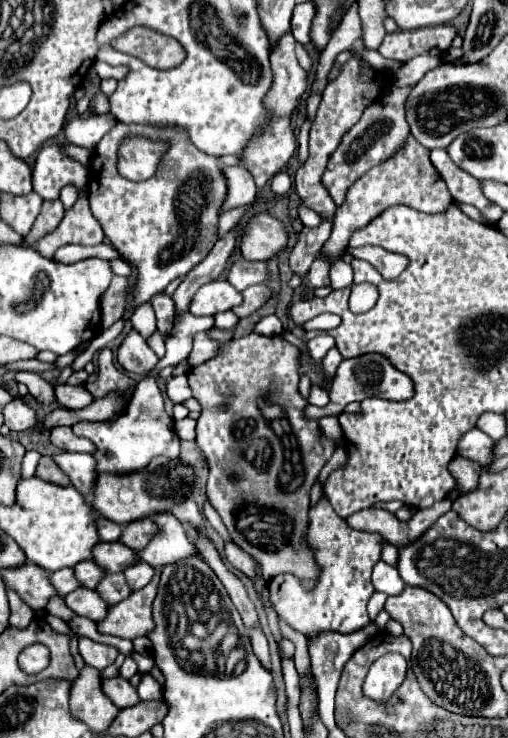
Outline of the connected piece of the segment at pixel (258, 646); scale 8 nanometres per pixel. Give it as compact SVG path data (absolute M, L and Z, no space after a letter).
M251 630L251 644L253 644L253 652L255 652L255 656L259 658L259 662L267 668L267 670L271 670L271 658L269 658L269 646L267 646L267 638L265 638L265 634L259 630Z

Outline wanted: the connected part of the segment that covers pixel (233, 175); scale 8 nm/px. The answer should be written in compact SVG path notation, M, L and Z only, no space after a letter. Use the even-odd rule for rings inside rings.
M225 166L223 174L225 174L227 186L229 186L229 196L223 204L223 212L233 208L233 206L239 206L239 204L249 204L255 198L257 188L255 188L253 176L249 174L247 168L243 168L243 166Z

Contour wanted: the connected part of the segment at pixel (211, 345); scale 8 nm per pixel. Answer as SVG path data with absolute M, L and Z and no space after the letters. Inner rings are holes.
M199 332L193 336L193 352L189 356L189 366L195 368L211 358L215 358L221 352L223 344L209 338L209 332Z

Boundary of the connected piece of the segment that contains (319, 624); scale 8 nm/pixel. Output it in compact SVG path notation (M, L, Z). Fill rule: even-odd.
M323 494L321 500L309 510L309 544L315 548L315 560L321 566L321 576L315 590L307 592L303 584L293 574L279 574L269 580L269 600L275 612L297 632L309 636L317 636L321 632L355 632L367 622L371 622L367 614L367 602L375 592L371 584L371 570L381 560L383 536L377 532L361 532L349 528L349 524L337 516Z

